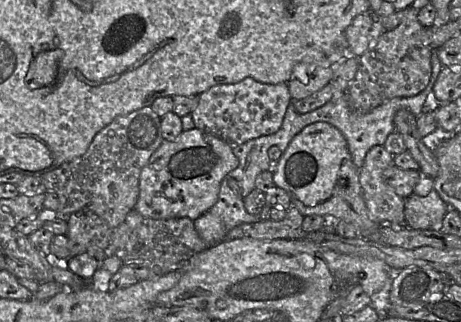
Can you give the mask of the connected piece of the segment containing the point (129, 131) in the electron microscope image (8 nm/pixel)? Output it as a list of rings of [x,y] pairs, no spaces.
[[[151,106],[116,117],[94,136],[83,155],[37,175],[46,190],[53,190],[58,195],[58,210],[56,213],[51,214],[60,214],[68,217],[70,214],[82,209],[90,210],[102,218],[112,229],[118,227],[127,214],[134,209],[139,196],[141,171],[163,139],[161,117],[154,112]]]

